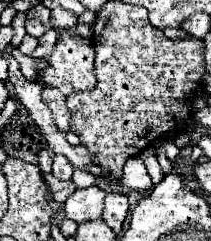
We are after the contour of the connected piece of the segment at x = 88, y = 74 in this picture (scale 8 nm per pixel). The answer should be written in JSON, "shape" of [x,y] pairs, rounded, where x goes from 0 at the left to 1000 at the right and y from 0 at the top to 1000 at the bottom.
{"shape":[[[336,120],[289,129],[261,212],[223,228],[223,278],[204,286],[185,336],[270,361],[299,394],[346,378],[431,378],[450,369],[441,311],[441,178],[431,162],[365,154]]]}

